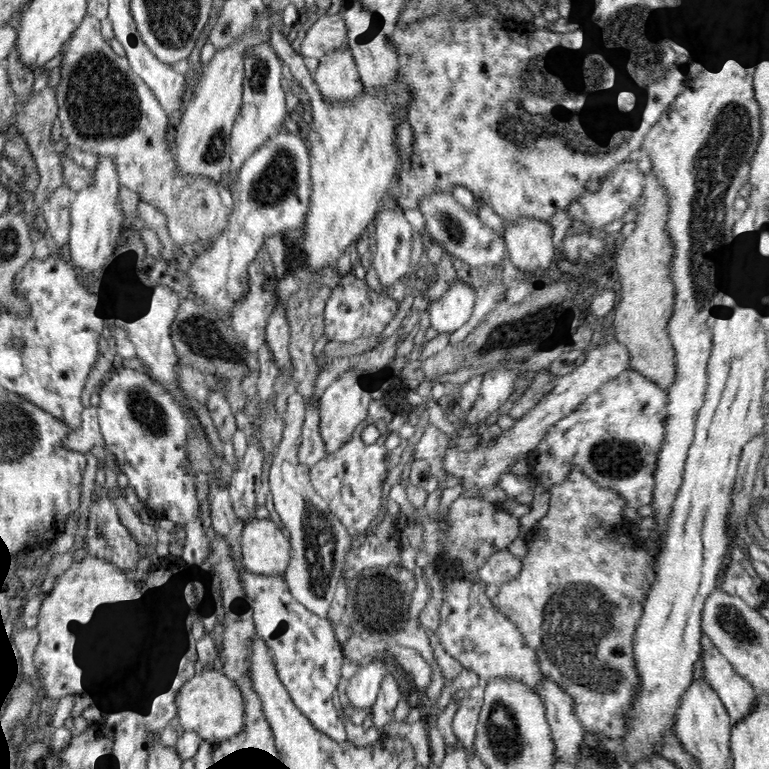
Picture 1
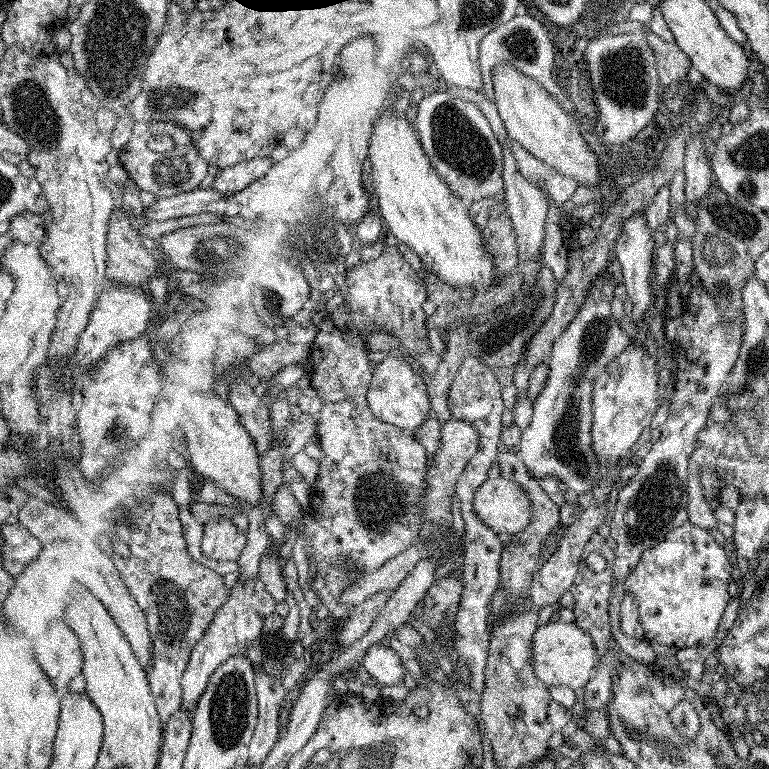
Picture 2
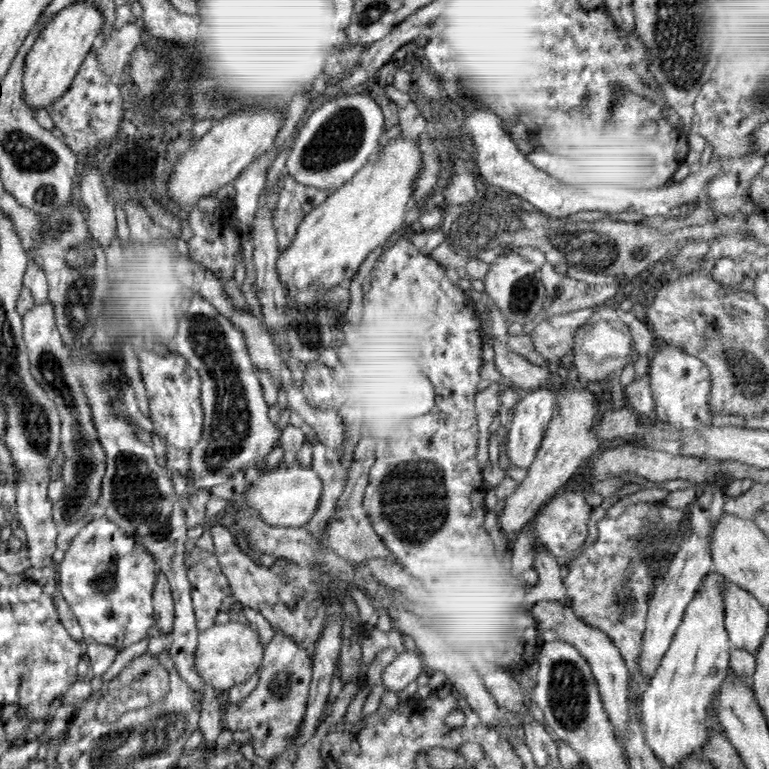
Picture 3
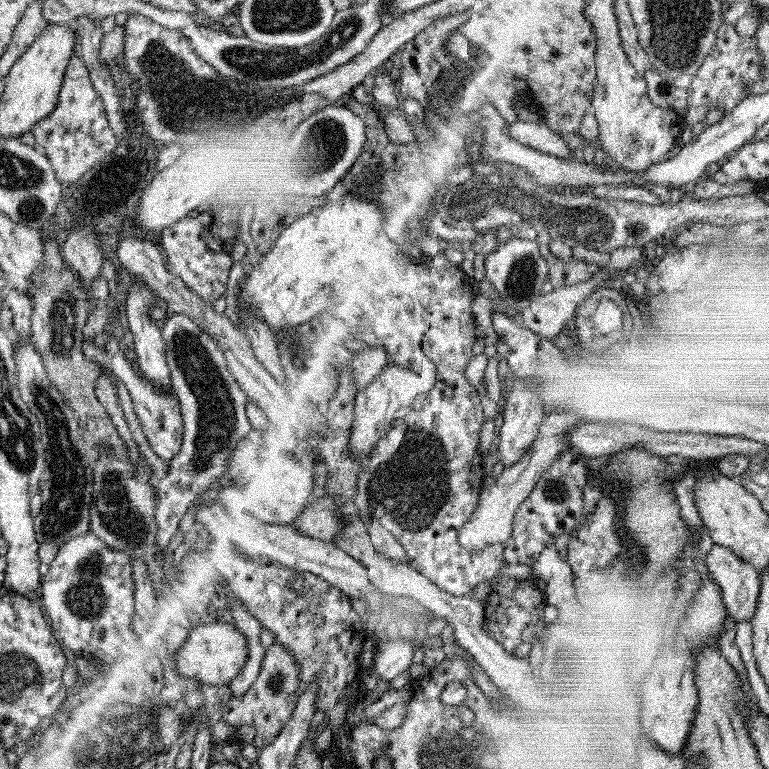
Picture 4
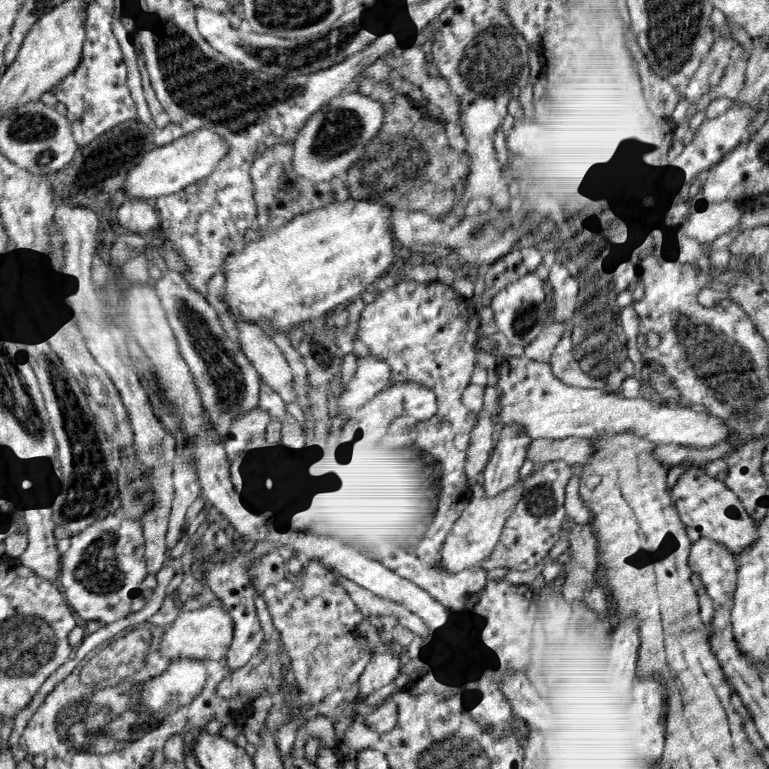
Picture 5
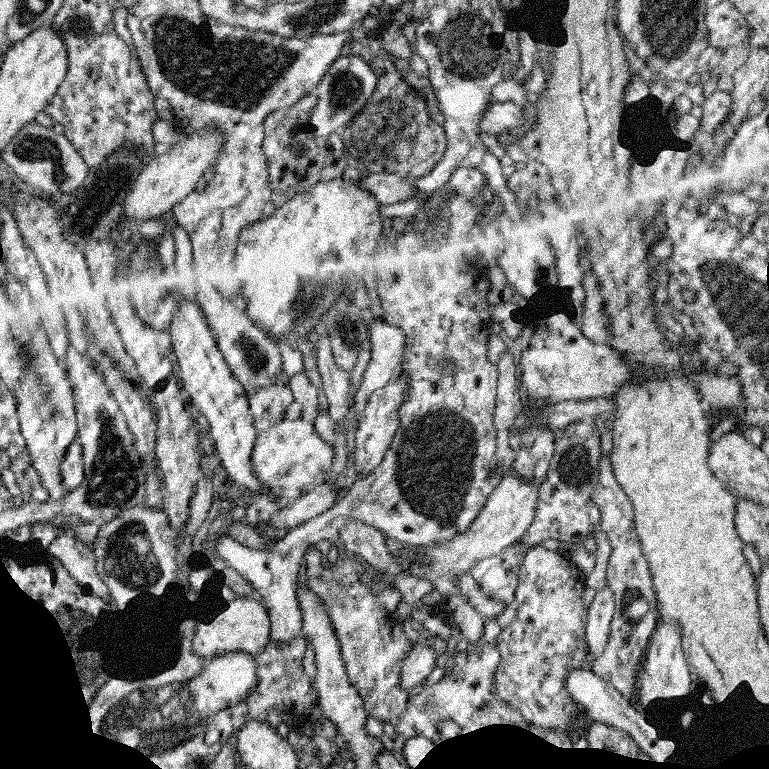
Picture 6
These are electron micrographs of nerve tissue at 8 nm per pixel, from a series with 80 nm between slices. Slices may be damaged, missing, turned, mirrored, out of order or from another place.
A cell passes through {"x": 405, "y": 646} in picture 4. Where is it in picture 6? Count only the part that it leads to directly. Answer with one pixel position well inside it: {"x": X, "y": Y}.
{"x": 419, "y": 663}

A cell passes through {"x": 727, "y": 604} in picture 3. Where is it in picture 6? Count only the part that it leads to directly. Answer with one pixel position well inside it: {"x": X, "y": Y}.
{"x": 757, "y": 525}

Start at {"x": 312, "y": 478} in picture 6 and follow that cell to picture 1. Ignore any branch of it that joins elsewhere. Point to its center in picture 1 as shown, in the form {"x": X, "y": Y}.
{"x": 264, "y": 548}

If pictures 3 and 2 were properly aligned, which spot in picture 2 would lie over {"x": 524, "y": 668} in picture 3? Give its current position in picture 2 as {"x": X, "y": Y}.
{"x": 267, "y": 682}

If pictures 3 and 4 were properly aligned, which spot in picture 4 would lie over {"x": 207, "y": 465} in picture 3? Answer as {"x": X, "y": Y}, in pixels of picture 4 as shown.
{"x": 190, "y": 479}

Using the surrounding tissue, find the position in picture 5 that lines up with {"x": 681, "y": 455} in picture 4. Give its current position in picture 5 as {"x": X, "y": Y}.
{"x": 666, "y": 463}

